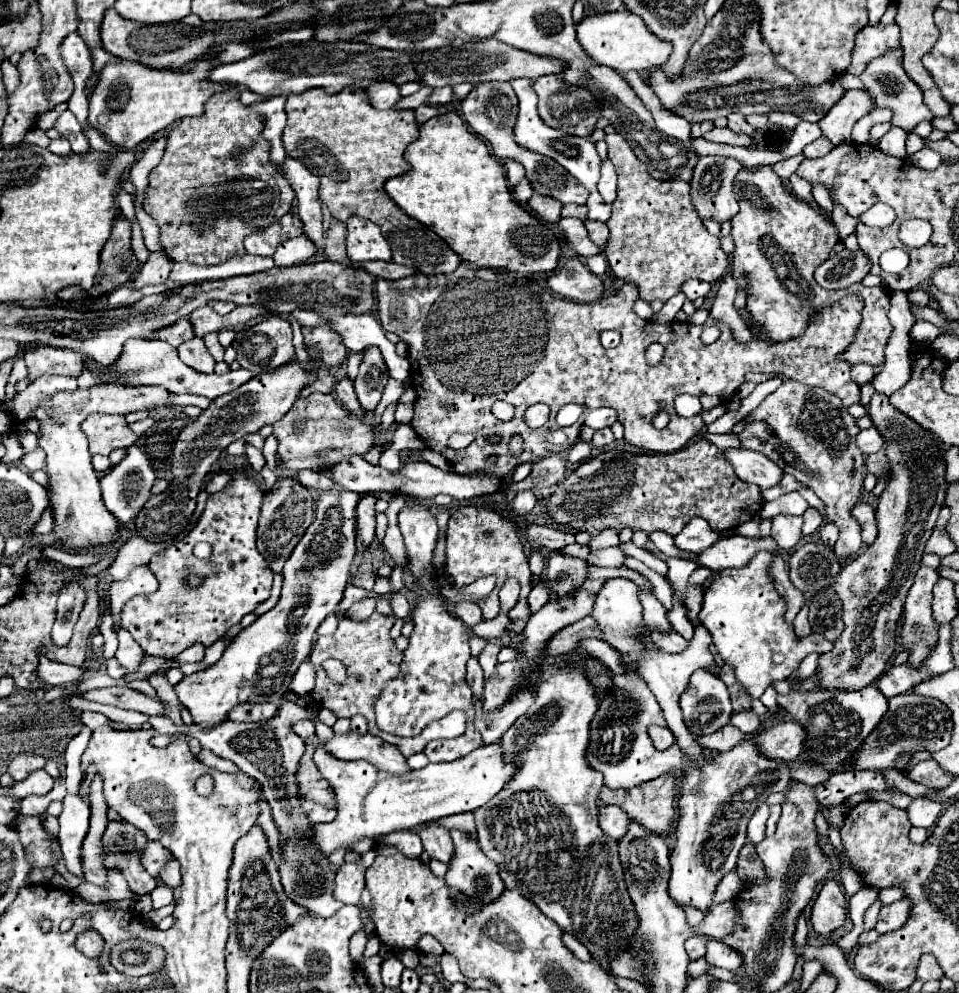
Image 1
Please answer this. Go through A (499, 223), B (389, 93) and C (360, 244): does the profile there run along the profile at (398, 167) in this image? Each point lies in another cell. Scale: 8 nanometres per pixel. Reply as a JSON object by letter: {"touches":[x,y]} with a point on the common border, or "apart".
{"A":{"touches":[409,214]},"B":{"touches":[375,106]},"C":{"touches":[380,230]}}

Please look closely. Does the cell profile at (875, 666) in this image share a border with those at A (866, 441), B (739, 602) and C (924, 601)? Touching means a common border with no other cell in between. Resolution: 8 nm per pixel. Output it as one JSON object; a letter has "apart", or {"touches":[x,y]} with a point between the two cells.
{"A":{"touches":[879,433]},"B":{"touches":[829,650]},"C":{"touches":[903,607]}}

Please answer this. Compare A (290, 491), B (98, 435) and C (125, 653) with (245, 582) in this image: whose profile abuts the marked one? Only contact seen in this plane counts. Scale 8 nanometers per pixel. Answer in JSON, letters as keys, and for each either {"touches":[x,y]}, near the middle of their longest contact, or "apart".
{"A":{"touches":[255,540]},"B":"apart","C":{"touches":[133,638]}}

